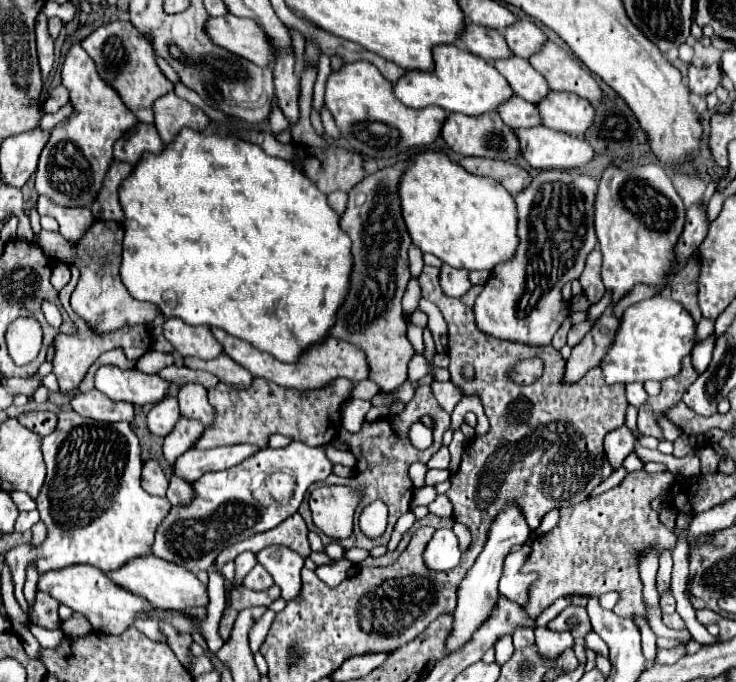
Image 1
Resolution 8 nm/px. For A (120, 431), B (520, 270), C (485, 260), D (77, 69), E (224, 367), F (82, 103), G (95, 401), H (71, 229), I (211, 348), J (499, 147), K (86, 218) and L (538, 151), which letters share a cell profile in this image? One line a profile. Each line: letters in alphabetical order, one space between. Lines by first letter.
A
B
C
D F
E
G
H K
I
J
L

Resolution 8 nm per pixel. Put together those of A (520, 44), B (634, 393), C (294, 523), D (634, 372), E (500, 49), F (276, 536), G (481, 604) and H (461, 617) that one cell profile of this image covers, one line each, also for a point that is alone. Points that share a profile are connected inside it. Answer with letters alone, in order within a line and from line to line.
A
B
C F
D
E
G H

